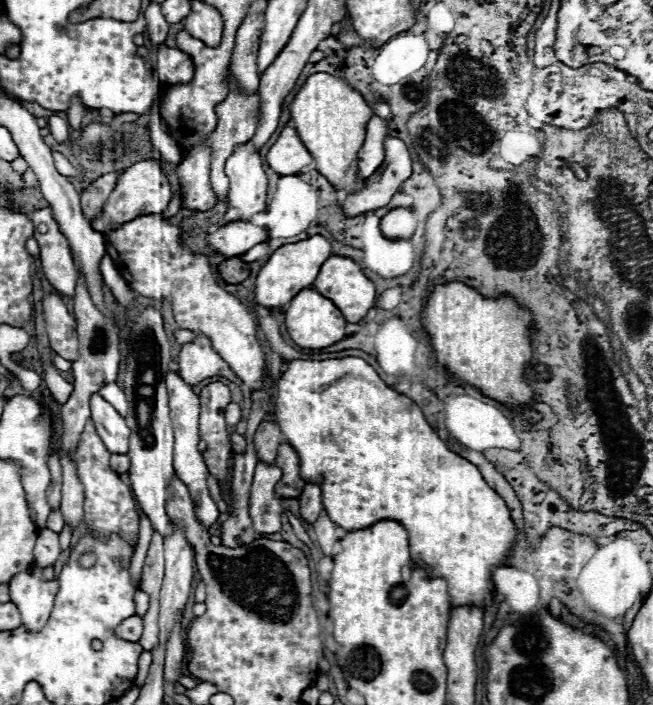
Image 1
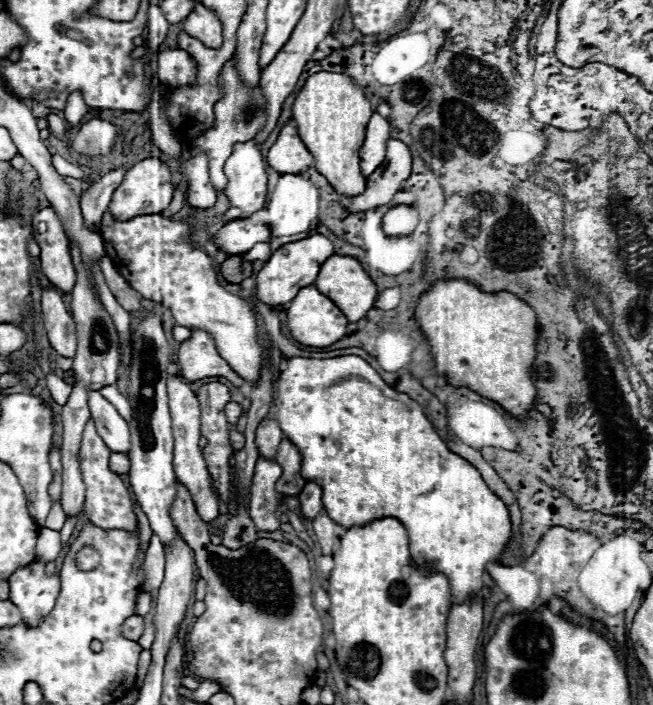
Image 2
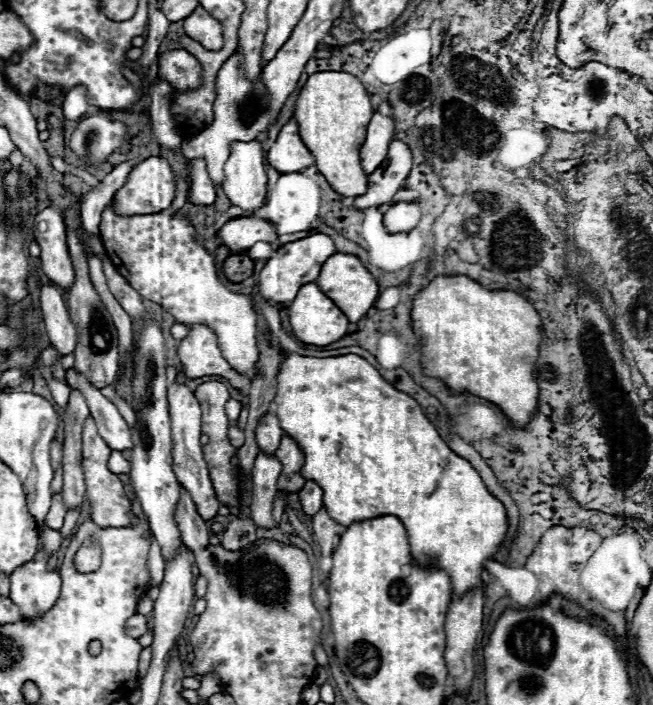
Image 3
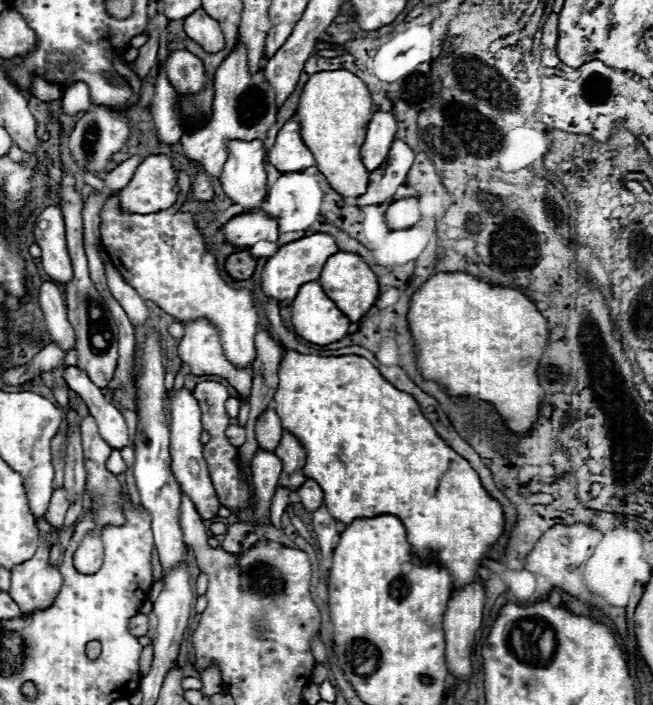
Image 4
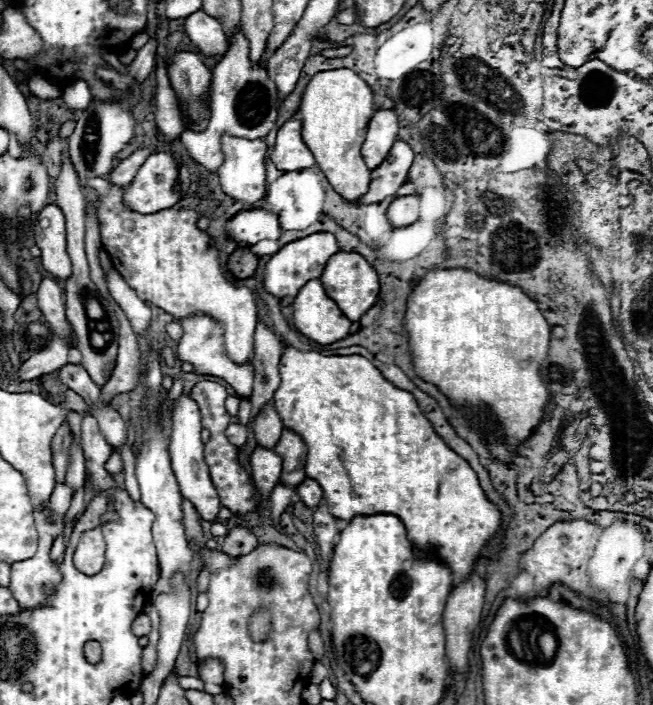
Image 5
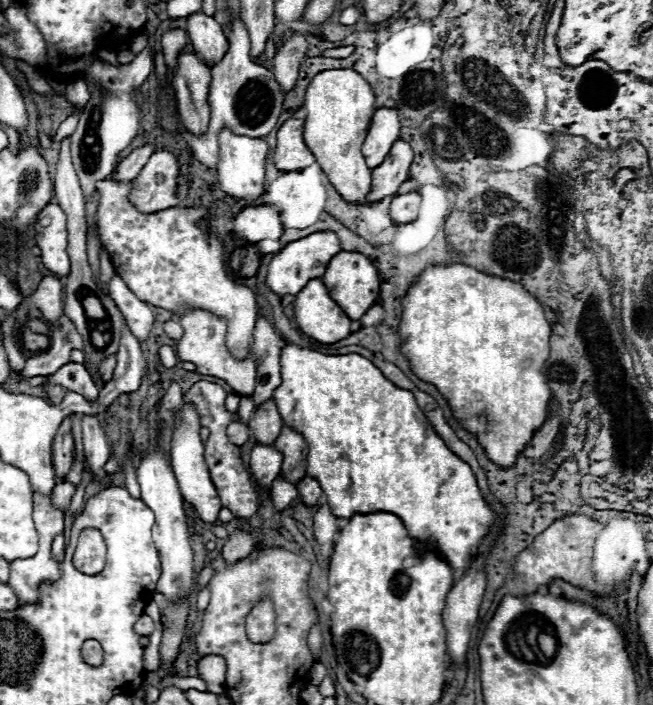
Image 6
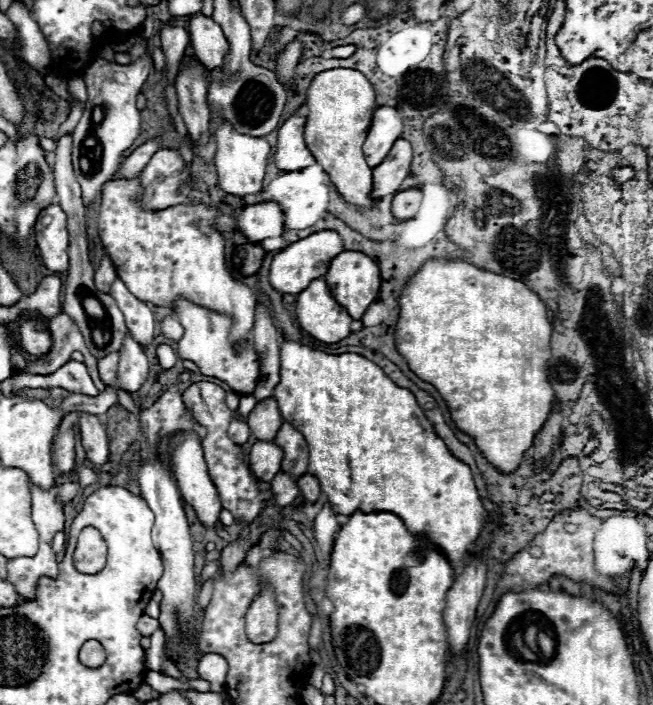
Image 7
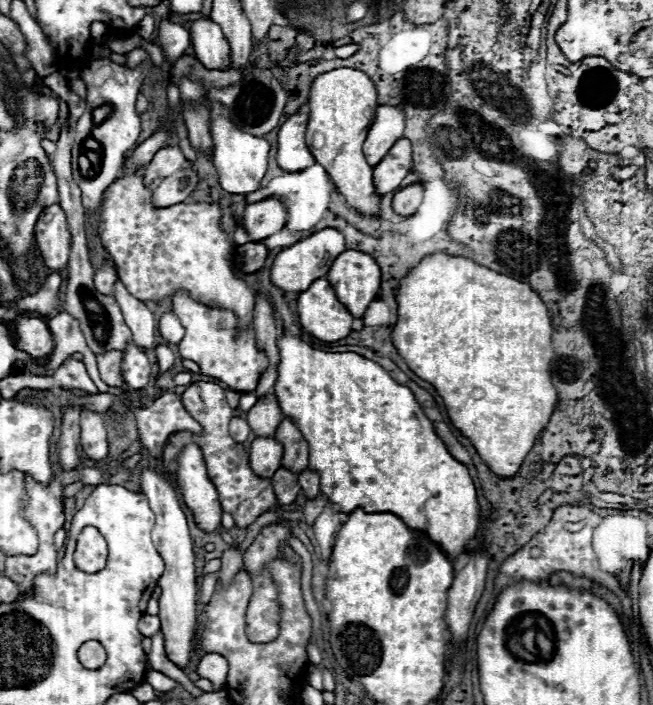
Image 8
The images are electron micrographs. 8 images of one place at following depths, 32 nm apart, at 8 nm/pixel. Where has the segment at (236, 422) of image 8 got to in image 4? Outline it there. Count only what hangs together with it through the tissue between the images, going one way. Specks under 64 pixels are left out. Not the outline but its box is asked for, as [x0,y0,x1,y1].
[226,424,246,448]

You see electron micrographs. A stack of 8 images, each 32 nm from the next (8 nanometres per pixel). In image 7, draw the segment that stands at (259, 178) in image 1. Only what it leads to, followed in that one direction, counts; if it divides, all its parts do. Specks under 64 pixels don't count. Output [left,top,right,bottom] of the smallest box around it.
[216,122,270,196]

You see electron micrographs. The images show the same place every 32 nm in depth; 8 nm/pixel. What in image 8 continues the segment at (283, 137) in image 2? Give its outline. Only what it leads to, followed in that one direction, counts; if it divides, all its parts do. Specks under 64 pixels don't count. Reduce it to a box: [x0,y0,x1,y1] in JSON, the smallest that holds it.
[276,114,316,170]

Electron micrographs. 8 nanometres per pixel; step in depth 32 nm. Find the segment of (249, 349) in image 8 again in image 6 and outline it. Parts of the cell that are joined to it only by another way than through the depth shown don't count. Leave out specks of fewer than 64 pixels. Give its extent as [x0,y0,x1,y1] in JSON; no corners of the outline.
[176,310,256,396]

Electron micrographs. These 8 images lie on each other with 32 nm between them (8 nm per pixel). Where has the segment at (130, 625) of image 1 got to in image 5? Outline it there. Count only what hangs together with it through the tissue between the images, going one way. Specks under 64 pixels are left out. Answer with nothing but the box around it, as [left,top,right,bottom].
[132,614,150,636]

